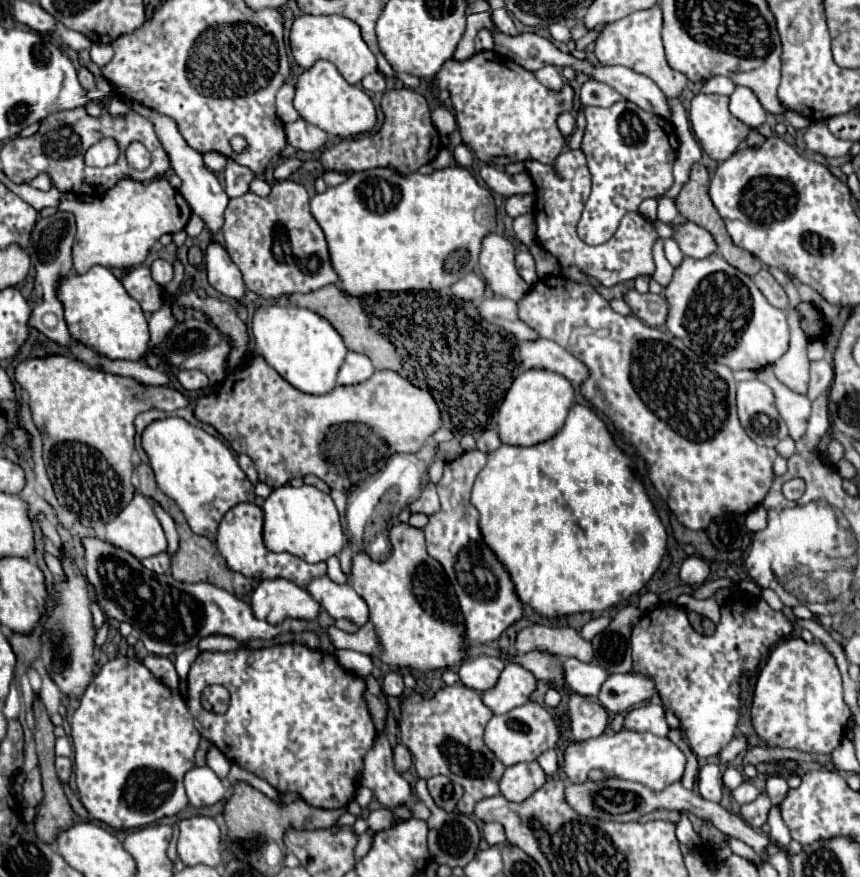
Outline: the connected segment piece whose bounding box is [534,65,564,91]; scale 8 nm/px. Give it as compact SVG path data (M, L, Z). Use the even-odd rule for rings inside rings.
M546 67L546 69L542 69L542 71L538 71L538 73L534 73L536 77L538 77L538 81L540 83L544 83L548 89L552 89L552 91L560 91L562 89L562 85L564 85L564 81L562 81L562 75L558 73L558 69L556 67Z

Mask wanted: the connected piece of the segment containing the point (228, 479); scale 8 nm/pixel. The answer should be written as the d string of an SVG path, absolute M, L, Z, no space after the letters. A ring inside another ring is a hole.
M164 417L152 421L142 433L142 449L150 459L150 467L156 471L158 487L174 499L190 529L210 541L216 539L220 519L228 509L256 497L254 485L238 467L232 451L218 437L190 425L186 419Z

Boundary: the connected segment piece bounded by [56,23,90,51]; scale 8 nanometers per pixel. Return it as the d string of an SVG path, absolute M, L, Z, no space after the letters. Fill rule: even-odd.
M56 25L56 29L58 29L58 33L60 33L60 37L62 37L62 41L70 47L70 49L74 49L74 51L82 51L82 49L90 49L90 39L88 37L84 37L82 33L78 33L78 31L70 31L70 29L66 29L64 25Z

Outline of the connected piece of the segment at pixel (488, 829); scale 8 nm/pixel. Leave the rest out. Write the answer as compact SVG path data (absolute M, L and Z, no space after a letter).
M486 823L484 825L484 839L488 841L488 845L502 845L502 843L506 843L504 827L500 823Z

